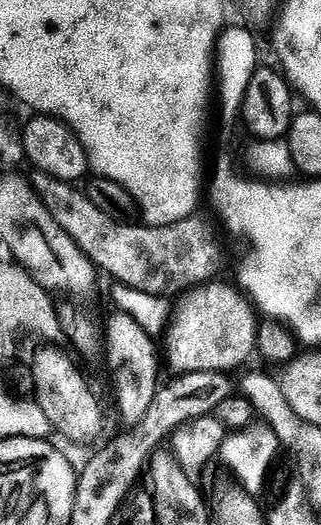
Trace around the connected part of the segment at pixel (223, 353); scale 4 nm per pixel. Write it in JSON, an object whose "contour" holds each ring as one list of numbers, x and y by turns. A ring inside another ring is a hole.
{"contour":[[211,281,193,294,179,323,172,324,169,339,169,359,178,374,201,371,228,372,234,364,254,356,259,319,253,305,234,287]]}

